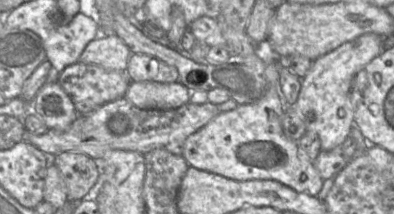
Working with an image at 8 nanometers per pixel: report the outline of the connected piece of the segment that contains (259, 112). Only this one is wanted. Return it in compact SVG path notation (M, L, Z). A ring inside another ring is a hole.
M267 39L254 47L254 52L265 62L266 90L263 96L255 103L220 112L185 140L182 157L190 167L228 179L274 180L297 192L317 196L324 180L308 156L298 149L296 141L288 139L282 130L282 115L287 107L279 82L278 56Z

